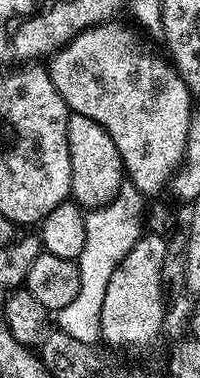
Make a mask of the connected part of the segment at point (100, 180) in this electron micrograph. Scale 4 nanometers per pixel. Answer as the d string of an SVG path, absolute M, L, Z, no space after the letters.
M71 113L68 119L68 155L70 156L70 197L87 210L98 209L99 206L108 204L124 183L122 156L120 151L116 151L116 143L112 143L108 131L104 131L104 127L100 127L100 123L96 123L88 115Z

